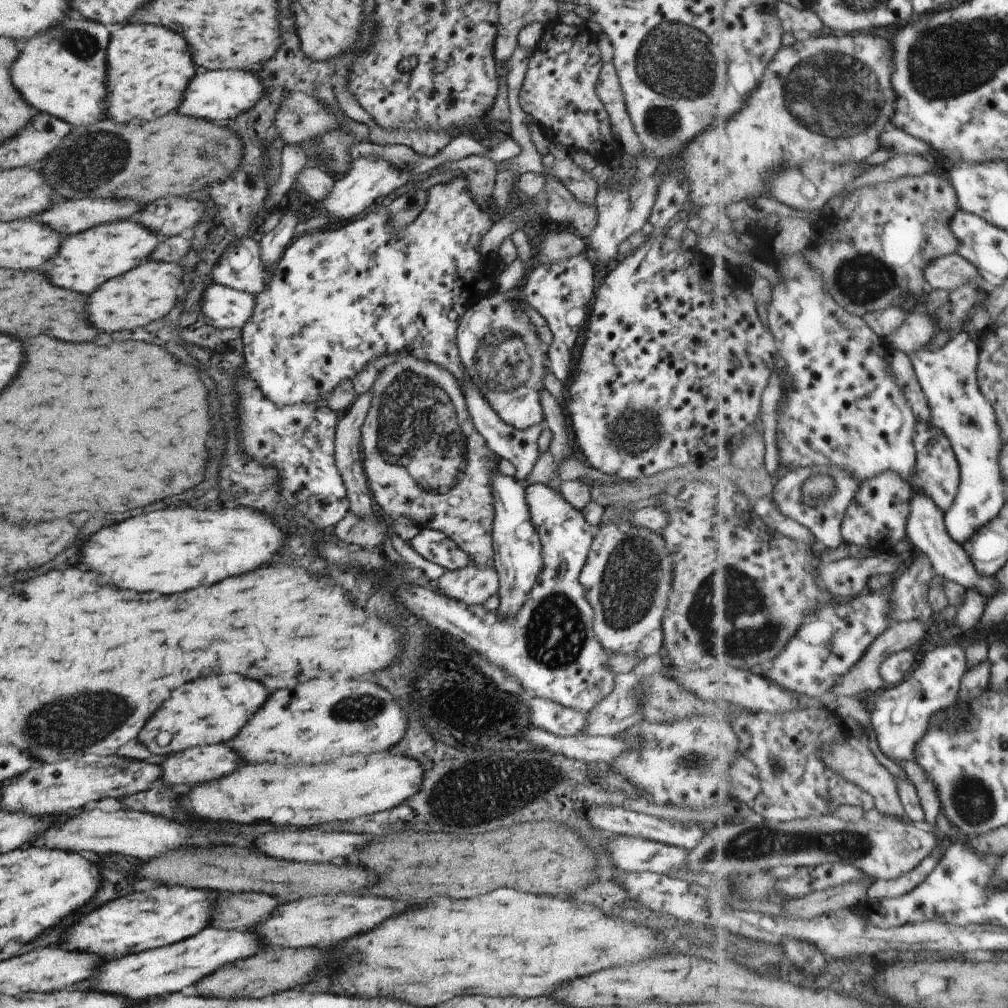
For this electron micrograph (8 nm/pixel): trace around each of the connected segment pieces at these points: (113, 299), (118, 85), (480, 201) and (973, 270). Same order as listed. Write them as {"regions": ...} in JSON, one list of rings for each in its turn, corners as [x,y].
{"regions":[[[[142,260],[137,266],[106,280],[86,295],[83,318],[101,332],[131,330],[135,326],[143,326],[161,318],[173,306],[177,296],[175,288],[179,288],[180,280],[181,268],[177,263]]],[[[115,26],[105,48],[106,99],[104,116],[123,125],[131,118],[153,120],[171,112],[187,81],[199,70],[189,62],[185,40],[171,29],[157,26]]],[[[470,155],[460,159],[458,172],[463,175],[464,186],[470,193],[472,201],[485,212],[490,212],[490,198],[494,189],[494,178],[497,164],[487,160],[487,158]]],[[[957,252],[930,260],[924,276],[931,288],[952,291],[979,282],[979,269]]]]}

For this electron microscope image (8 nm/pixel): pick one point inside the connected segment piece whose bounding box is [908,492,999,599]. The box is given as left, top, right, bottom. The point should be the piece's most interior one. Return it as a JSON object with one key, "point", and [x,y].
{"point":[927,531]}

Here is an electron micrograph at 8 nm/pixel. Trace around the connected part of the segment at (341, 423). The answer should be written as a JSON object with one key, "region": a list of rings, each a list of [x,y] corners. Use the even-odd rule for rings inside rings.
{"region":[[[368,389],[360,395],[356,395],[356,399],[347,407],[347,411],[338,415],[334,430],[334,461],[346,488],[346,497],[348,500],[348,510],[352,515],[361,517],[362,519],[375,519],[378,510],[372,500],[372,494],[368,487],[366,476],[362,469],[362,457],[360,452],[360,428],[363,419],[367,414],[372,394]]]}

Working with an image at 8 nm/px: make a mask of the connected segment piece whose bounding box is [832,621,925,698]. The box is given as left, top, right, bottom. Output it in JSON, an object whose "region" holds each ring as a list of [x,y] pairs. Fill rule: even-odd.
{"region":[[[923,621],[904,622],[893,625],[881,636],[878,636],[873,641],[873,644],[870,644],[870,648],[864,652],[863,658],[859,662],[856,662],[847,674],[841,675],[837,679],[832,690],[833,694],[858,698],[858,694],[861,694],[861,692],[875,692],[879,688],[885,688],[886,682],[880,671],[883,662],[892,654],[901,652],[905,648],[913,648],[919,642],[924,630],[925,624],[923,624]]]}

